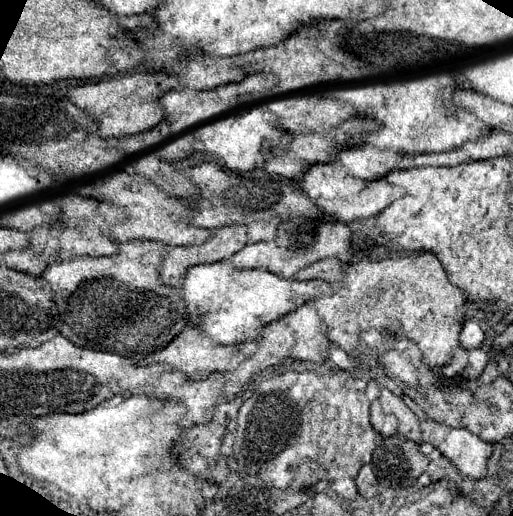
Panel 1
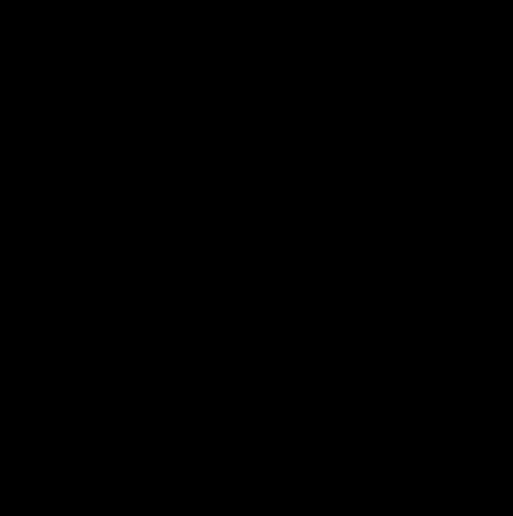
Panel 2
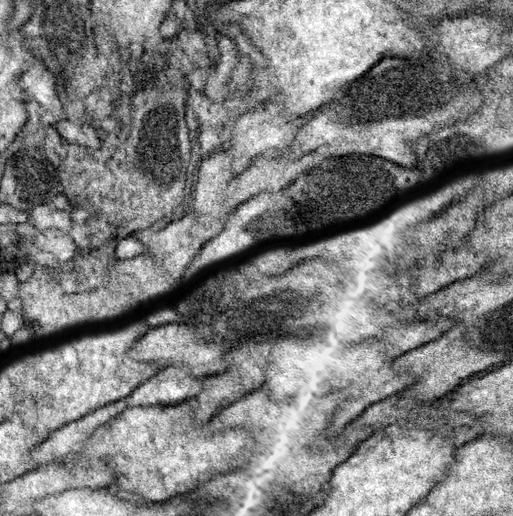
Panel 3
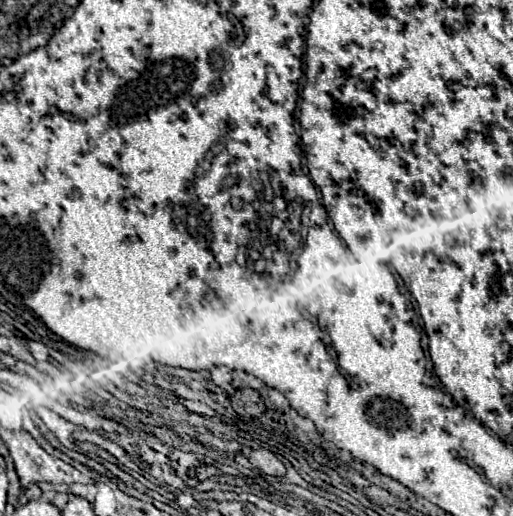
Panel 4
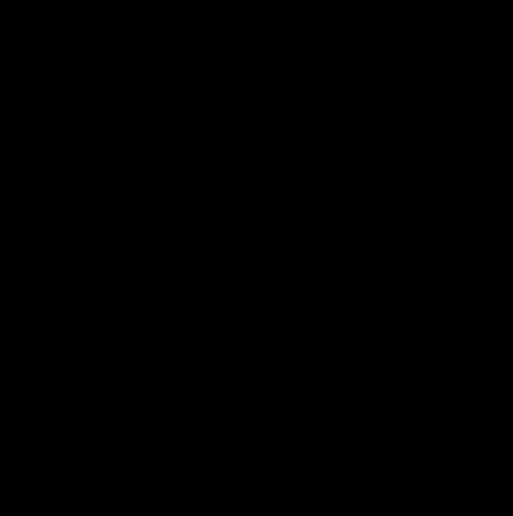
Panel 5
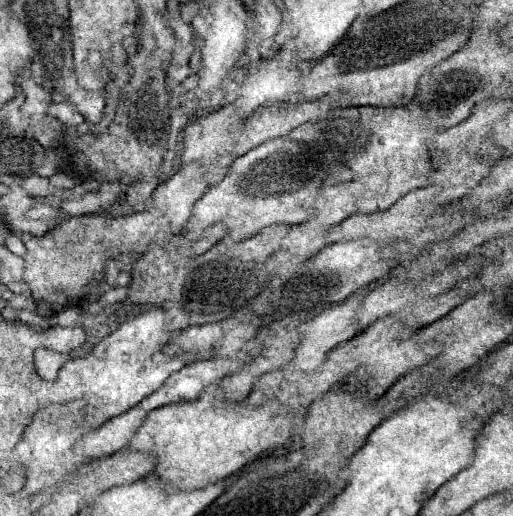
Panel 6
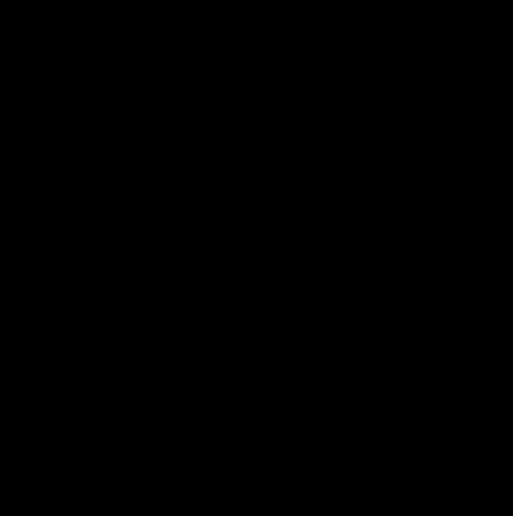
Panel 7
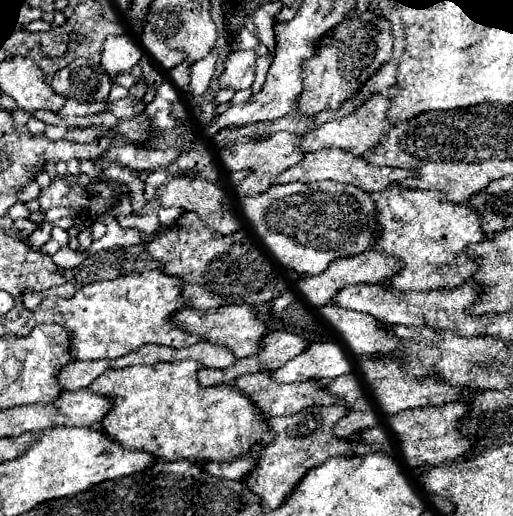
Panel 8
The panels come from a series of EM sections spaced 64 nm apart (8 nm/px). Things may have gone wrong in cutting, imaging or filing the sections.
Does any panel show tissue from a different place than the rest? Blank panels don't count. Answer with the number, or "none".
4

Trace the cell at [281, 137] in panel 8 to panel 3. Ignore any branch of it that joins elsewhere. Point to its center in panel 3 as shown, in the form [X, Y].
[211, 213]

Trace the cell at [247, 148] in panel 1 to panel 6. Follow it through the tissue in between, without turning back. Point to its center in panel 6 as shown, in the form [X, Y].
[339, 324]

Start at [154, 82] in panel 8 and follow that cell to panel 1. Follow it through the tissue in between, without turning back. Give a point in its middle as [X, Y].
[346, 487]

